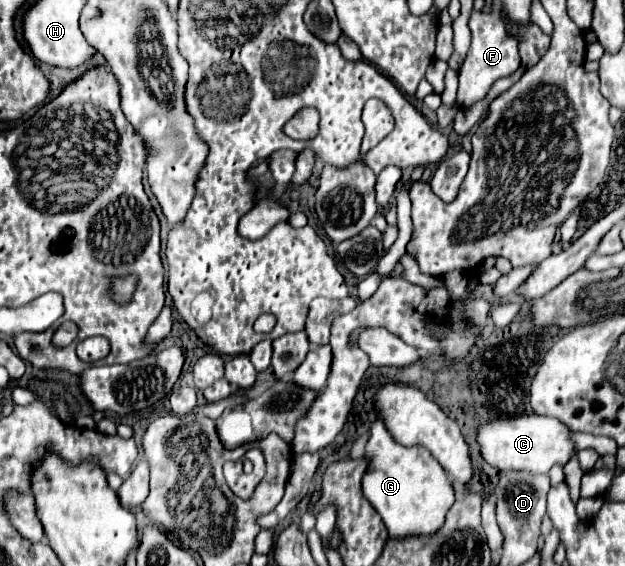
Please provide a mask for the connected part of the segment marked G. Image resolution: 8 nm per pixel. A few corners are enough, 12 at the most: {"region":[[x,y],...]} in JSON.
{"region":[[370,425],[362,493],[390,537],[434,533],[454,489],[428,449]]}

